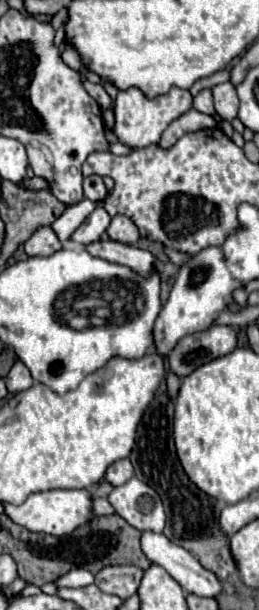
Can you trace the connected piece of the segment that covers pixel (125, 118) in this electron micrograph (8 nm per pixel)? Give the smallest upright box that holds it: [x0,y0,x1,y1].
[114,88,192,148]

